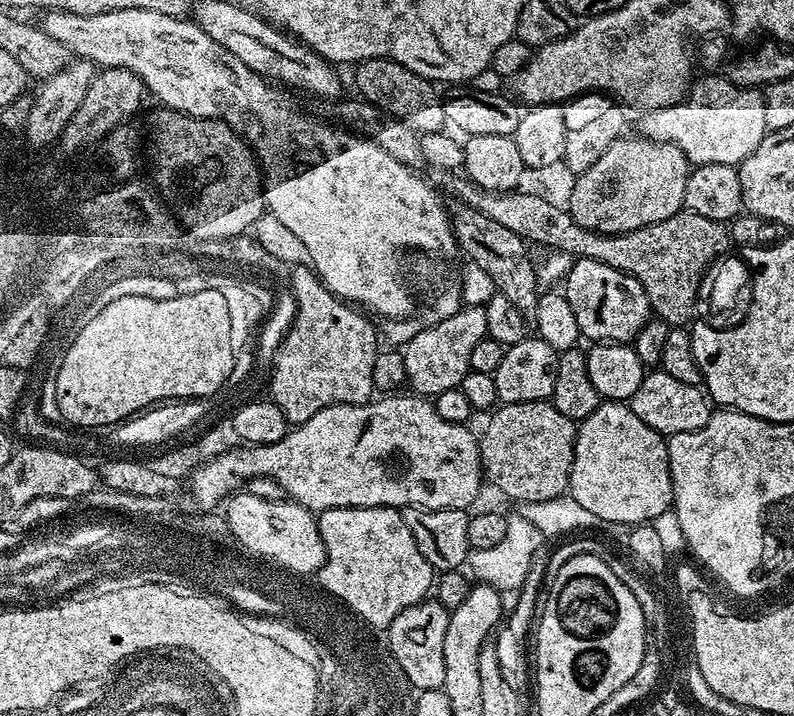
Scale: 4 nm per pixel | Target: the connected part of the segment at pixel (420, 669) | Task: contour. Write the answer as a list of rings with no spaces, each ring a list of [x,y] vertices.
[[[425,598],[419,604],[399,612],[388,624],[386,629],[390,650],[388,652],[392,658],[397,660],[413,689],[443,689],[446,678],[444,639],[446,638],[449,615],[449,609],[441,606],[439,600]]]

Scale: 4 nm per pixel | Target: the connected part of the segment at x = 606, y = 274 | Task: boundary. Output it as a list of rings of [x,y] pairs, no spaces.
[[[576,260],[562,281],[562,291],[578,318],[581,337],[588,342],[631,342],[652,312],[642,282],[602,262]]]

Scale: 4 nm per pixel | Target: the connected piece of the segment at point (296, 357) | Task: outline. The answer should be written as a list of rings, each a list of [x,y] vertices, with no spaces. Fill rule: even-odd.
[[[297,264],[290,272],[290,287],[296,299],[296,317],[272,360],[270,399],[286,414],[289,425],[305,424],[318,410],[335,404],[367,404],[373,399],[374,358],[378,351],[376,328],[363,311],[335,296],[308,264]]]

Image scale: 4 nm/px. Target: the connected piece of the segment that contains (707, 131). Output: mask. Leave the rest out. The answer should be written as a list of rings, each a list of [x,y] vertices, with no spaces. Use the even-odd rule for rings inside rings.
[[[720,76],[697,79],[689,87],[687,96],[674,106],[645,111],[641,115],[644,117],[640,120],[639,135],[678,146],[692,166],[710,162],[738,166],[746,157],[754,154],[754,150],[758,150],[768,132],[766,106],[763,95],[755,87],[741,88]]]

